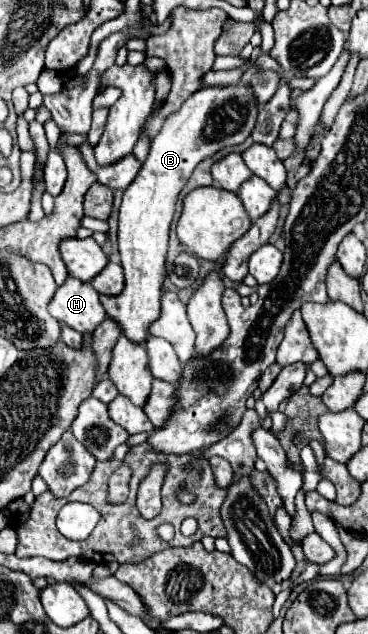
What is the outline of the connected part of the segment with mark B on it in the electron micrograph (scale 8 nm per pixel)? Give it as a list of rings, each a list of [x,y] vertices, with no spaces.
[[[210,86],[202,88],[182,104],[176,114],[170,114],[162,132],[152,140],[150,154],[142,164],[134,182],[124,190],[120,206],[118,248],[122,252],[122,268],[126,276],[124,292],[118,296],[100,296],[108,318],[118,322],[122,334],[134,344],[148,338],[150,324],[160,316],[162,284],[166,278],[168,232],[176,212],[176,200],[186,186],[198,162],[214,156],[226,146],[242,144],[256,122],[258,106],[252,88],[246,86]]]

